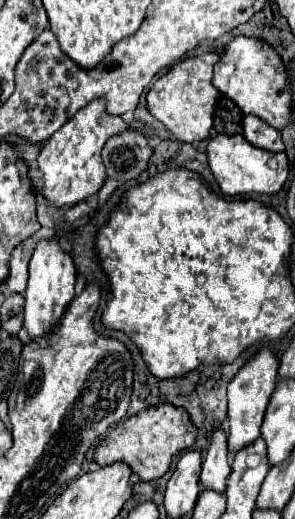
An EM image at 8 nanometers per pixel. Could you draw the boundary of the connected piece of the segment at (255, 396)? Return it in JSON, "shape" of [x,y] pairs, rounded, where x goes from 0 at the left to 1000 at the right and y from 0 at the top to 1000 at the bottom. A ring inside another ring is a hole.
{"shape":[[[885,671],[803,721],[797,728],[776,736],[776,840],[769,840],[769,855],[776,855],[776,871],[797,875],[810,871],[824,859],[844,859],[844,852],[864,852],[878,844],[878,829],[885,829],[885,813],[912,778],[912,767],[925,759],[925,751],[939,748],[939,709],[946,709],[946,694],[925,686],[925,678],[912,671]]]}

